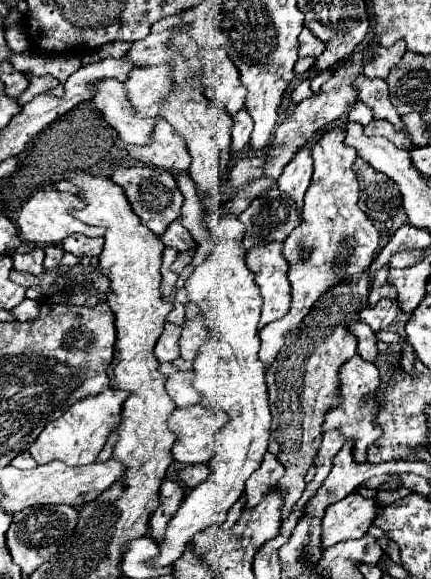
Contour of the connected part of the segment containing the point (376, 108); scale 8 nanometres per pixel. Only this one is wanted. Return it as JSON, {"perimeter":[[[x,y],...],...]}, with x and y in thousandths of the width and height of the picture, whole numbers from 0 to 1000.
{"perimeter":[[[831,133],[826,150],[831,150],[835,174],[863,188],[868,206],[896,206],[896,209],[905,209],[919,219],[919,226],[928,226],[928,230],[942,233],[942,219],[933,212],[933,202],[923,199],[914,178],[905,174],[896,140]]]}

